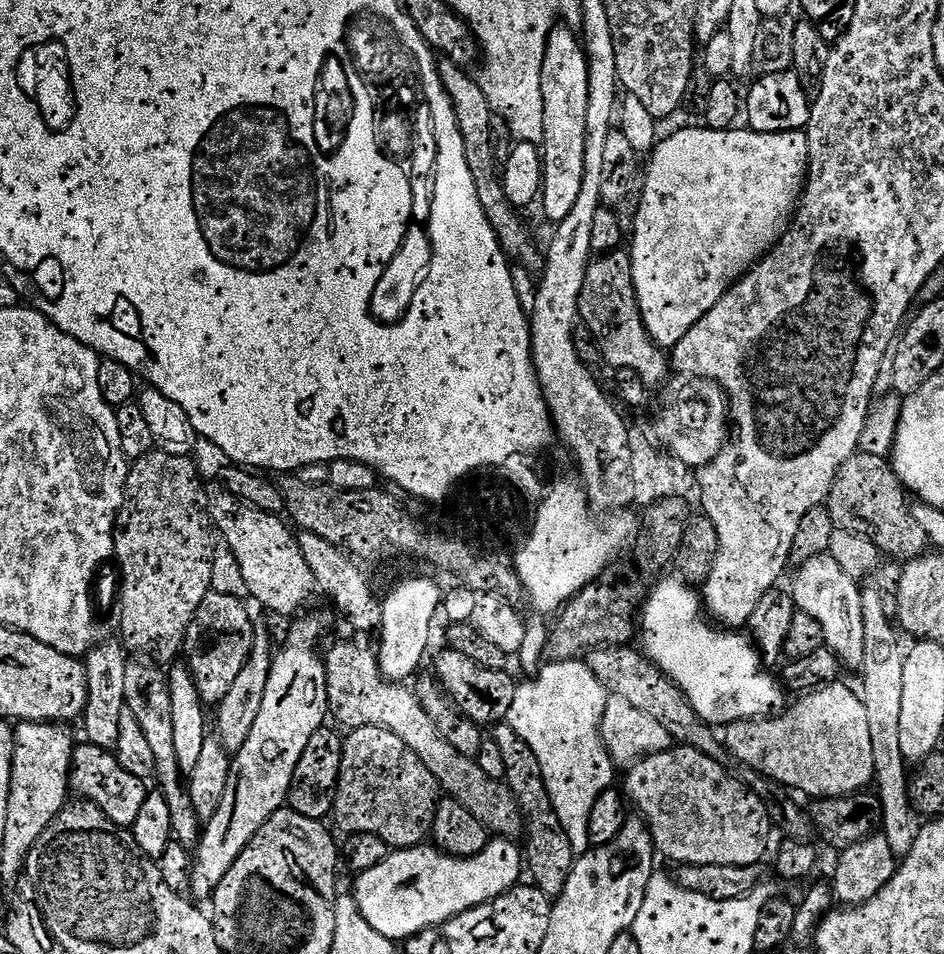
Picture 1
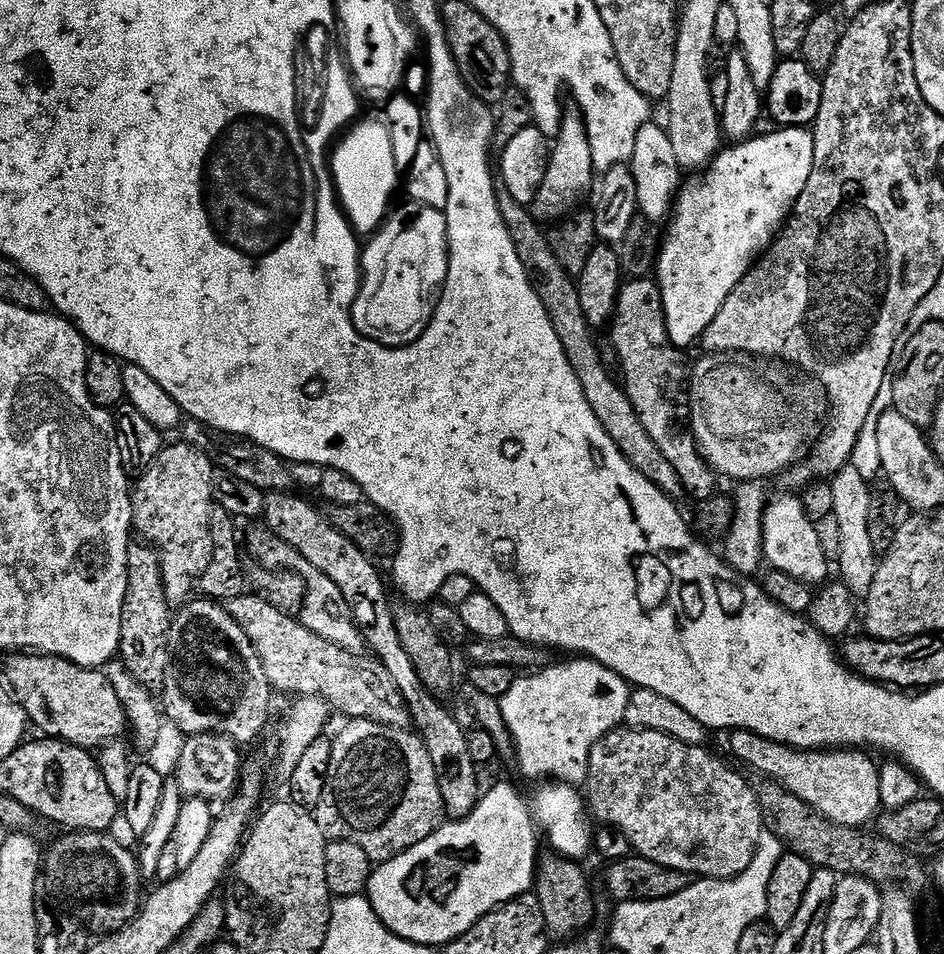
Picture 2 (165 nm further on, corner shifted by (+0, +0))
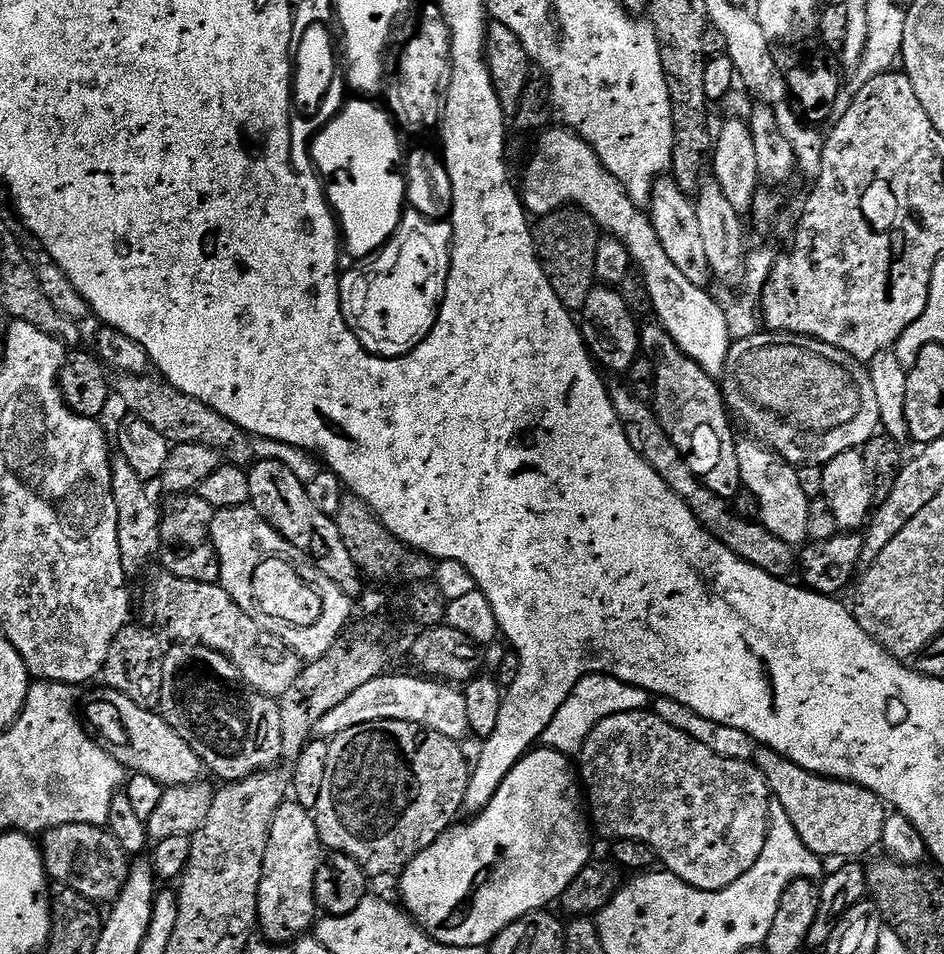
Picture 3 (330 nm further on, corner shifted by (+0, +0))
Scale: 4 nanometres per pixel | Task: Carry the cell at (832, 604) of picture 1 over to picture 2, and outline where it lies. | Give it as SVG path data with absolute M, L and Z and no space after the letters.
M799 495L780 496L777 500L767 501L764 510L764 558L775 571L790 574L809 586L825 583L824 575L830 568L830 561L822 554L822 546L818 546L818 530L813 517L805 514Z

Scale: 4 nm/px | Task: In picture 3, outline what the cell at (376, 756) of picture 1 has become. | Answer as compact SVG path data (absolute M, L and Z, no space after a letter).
M397 720L366 722L331 737L328 761L314 800L321 845L354 858L354 862L358 862L358 866L362 866L372 878L395 877L403 872L419 852L429 848L443 832L457 823L456 815L461 815L470 775L470 760L464 757L460 747L457 741L438 734L438 730Z

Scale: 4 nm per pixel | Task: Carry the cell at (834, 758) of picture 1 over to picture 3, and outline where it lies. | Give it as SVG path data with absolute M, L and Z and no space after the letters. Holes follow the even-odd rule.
M761 747L755 753L754 763L768 780L769 793L780 800L789 813L788 817L794 830L798 832L798 838L815 856L860 858L863 852L868 852L880 844L886 805L870 790L856 784L817 776L815 772L807 772L766 747ZM828 796L836 796L836 812L824 812L832 804Z

